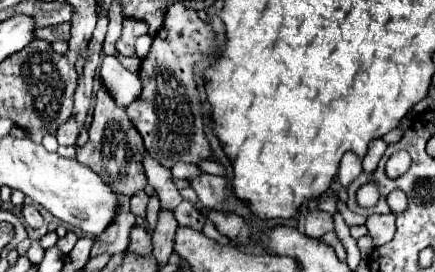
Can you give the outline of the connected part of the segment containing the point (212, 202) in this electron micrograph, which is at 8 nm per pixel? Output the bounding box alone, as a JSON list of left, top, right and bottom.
[189,173,227,209]

